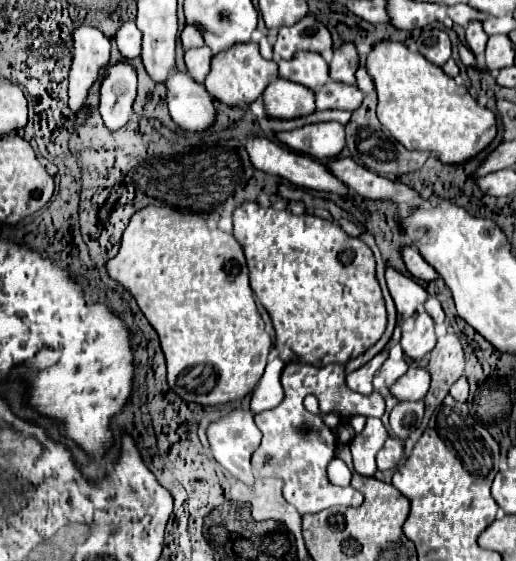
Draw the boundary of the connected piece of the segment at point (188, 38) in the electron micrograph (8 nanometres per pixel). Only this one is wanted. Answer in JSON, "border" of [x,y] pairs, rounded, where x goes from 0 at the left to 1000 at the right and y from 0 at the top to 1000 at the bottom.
{"border":[[[360,46],[360,50],[353,53],[353,61],[349,61],[349,75],[353,75],[353,86],[357,86],[357,89],[395,82],[395,78],[391,78],[391,64],[388,64],[384,50],[376,50],[376,46]]]}

